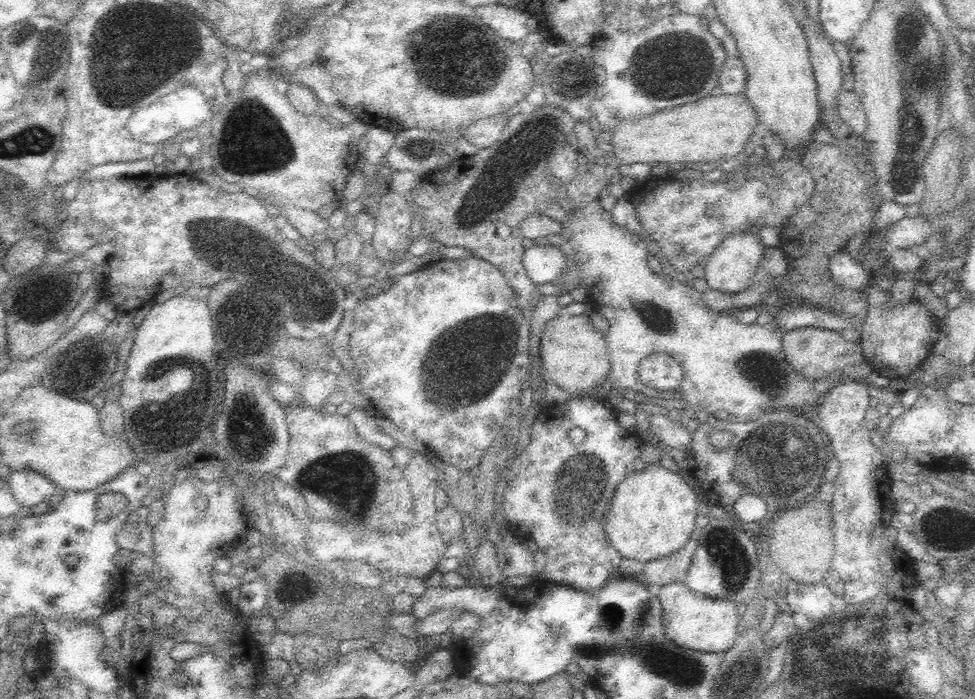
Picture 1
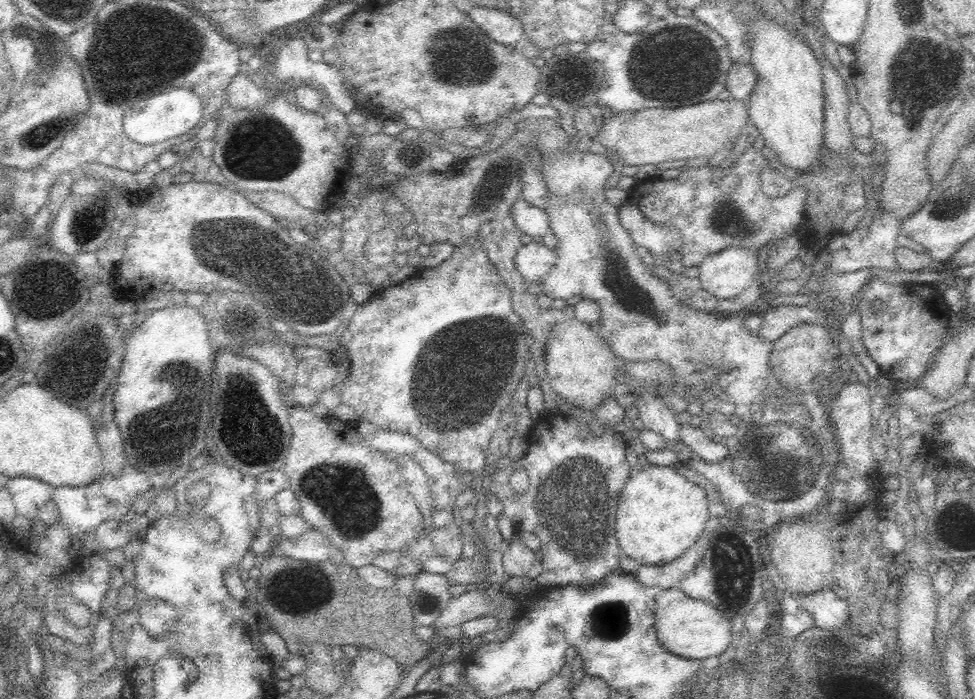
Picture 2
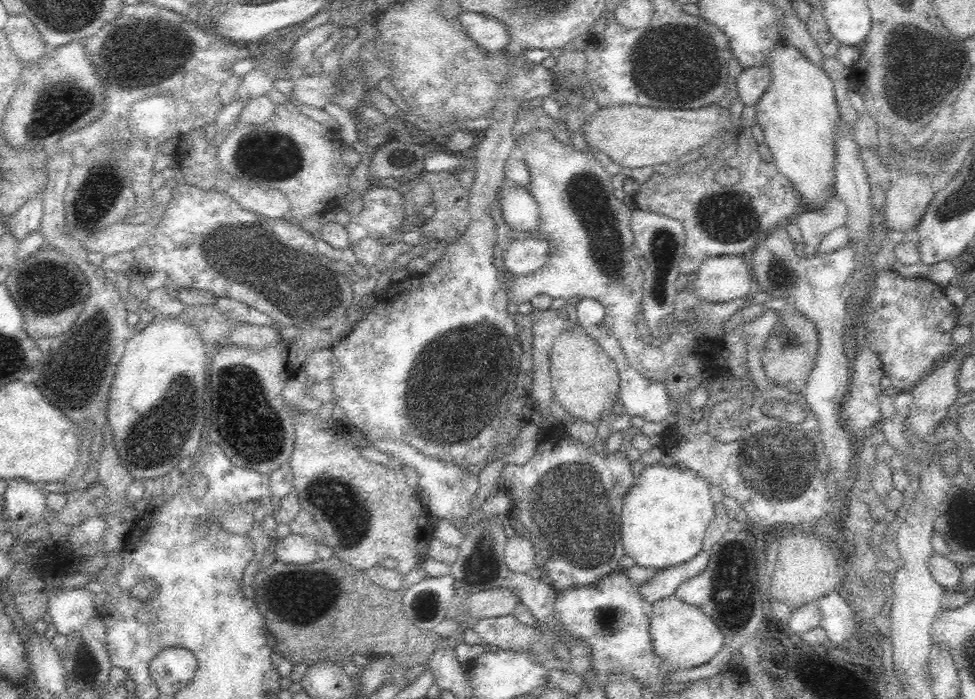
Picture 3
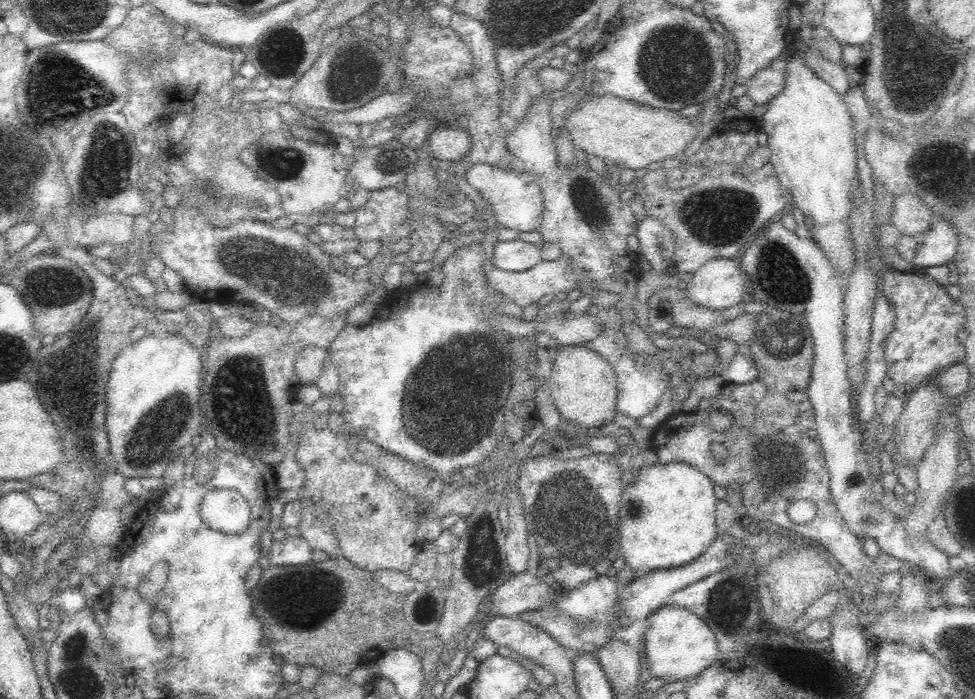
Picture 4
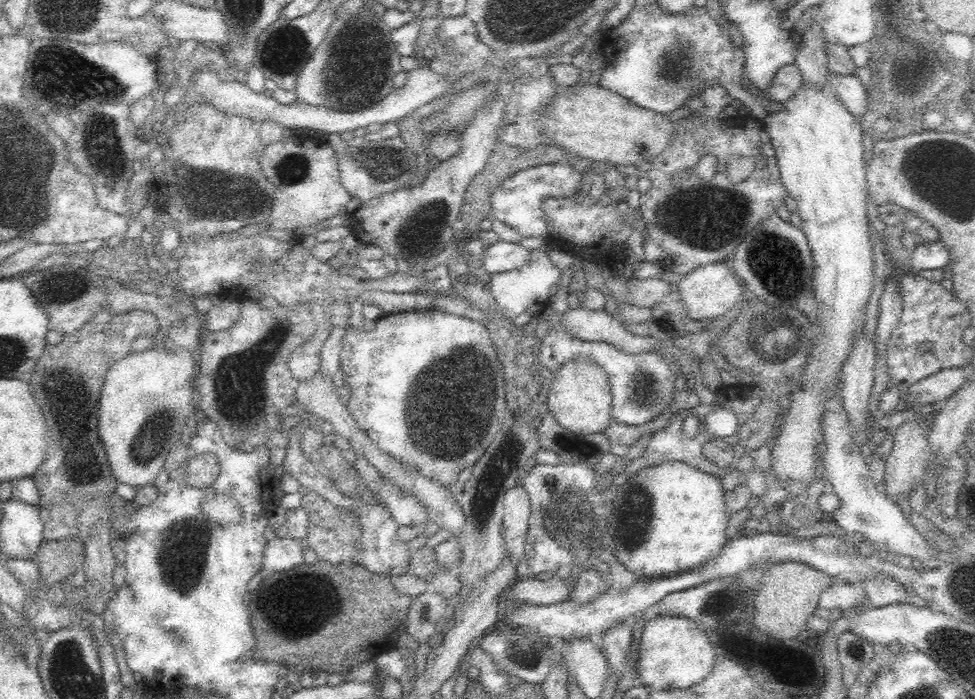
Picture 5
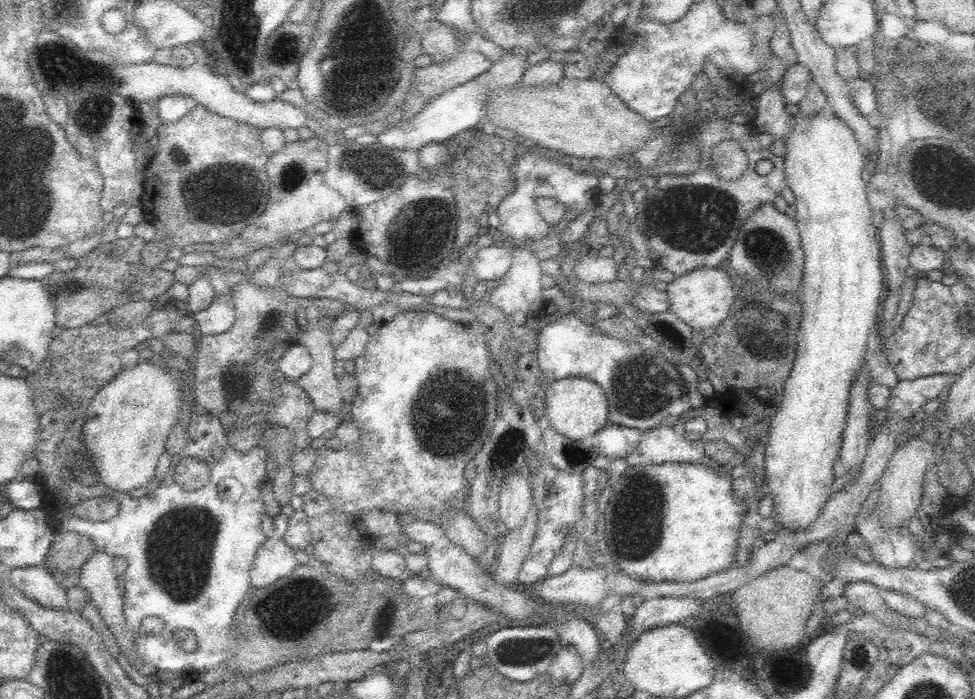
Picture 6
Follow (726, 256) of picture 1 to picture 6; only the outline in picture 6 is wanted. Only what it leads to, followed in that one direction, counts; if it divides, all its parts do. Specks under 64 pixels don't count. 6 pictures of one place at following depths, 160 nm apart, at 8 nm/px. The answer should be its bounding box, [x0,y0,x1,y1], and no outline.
[667,267,736,332]

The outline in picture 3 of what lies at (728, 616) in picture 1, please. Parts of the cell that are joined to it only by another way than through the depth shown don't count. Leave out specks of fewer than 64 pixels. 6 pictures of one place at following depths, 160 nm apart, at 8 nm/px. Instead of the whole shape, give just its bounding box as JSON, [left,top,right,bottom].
[648,594,725,669]

